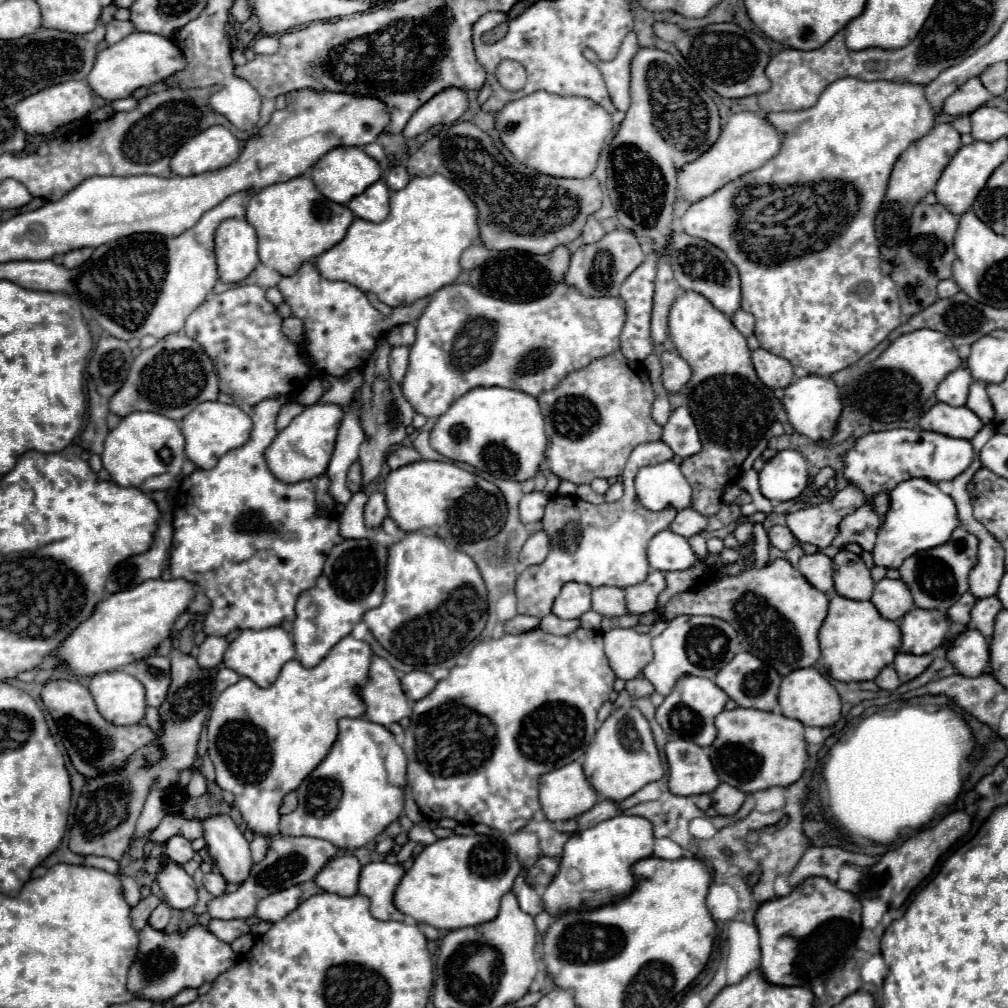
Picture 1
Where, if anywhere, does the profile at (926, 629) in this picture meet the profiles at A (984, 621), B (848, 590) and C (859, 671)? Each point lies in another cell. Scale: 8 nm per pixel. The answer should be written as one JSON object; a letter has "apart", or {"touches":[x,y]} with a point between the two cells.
{"A":"apart","B":"apart","C":{"touches":[900,635]}}

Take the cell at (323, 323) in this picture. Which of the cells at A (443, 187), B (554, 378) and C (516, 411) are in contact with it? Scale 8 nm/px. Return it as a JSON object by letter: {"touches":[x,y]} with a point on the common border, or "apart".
{"A":{"touches":[337,280]},"B":{"touches":[421,312]},"C":"apart"}

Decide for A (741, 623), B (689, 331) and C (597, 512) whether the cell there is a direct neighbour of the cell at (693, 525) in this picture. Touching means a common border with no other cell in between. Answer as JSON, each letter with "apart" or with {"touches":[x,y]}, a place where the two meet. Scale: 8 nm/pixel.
{"A":"apart","B":{"touches":[698,512]},"C":{"touches":[673,519]}}

